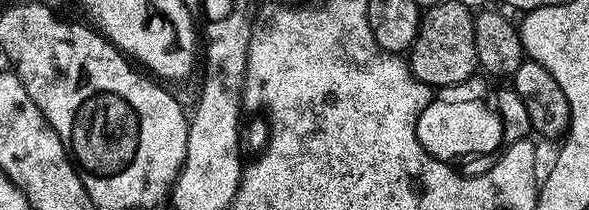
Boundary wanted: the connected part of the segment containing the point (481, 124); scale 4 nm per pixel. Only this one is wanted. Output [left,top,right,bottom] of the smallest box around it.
[416,98,504,162]

